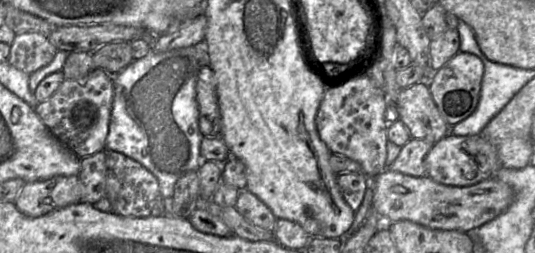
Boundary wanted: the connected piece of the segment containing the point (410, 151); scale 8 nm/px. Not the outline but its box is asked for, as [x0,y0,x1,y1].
[387,138,434,177]

